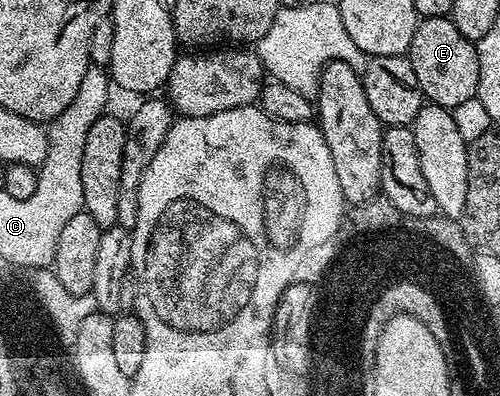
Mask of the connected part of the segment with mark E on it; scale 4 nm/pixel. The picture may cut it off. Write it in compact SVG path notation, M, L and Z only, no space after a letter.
M450 17L422 19L417 32L413 32L409 57L417 84L421 84L421 92L430 105L454 108L478 95L479 51L476 43L457 32Z

